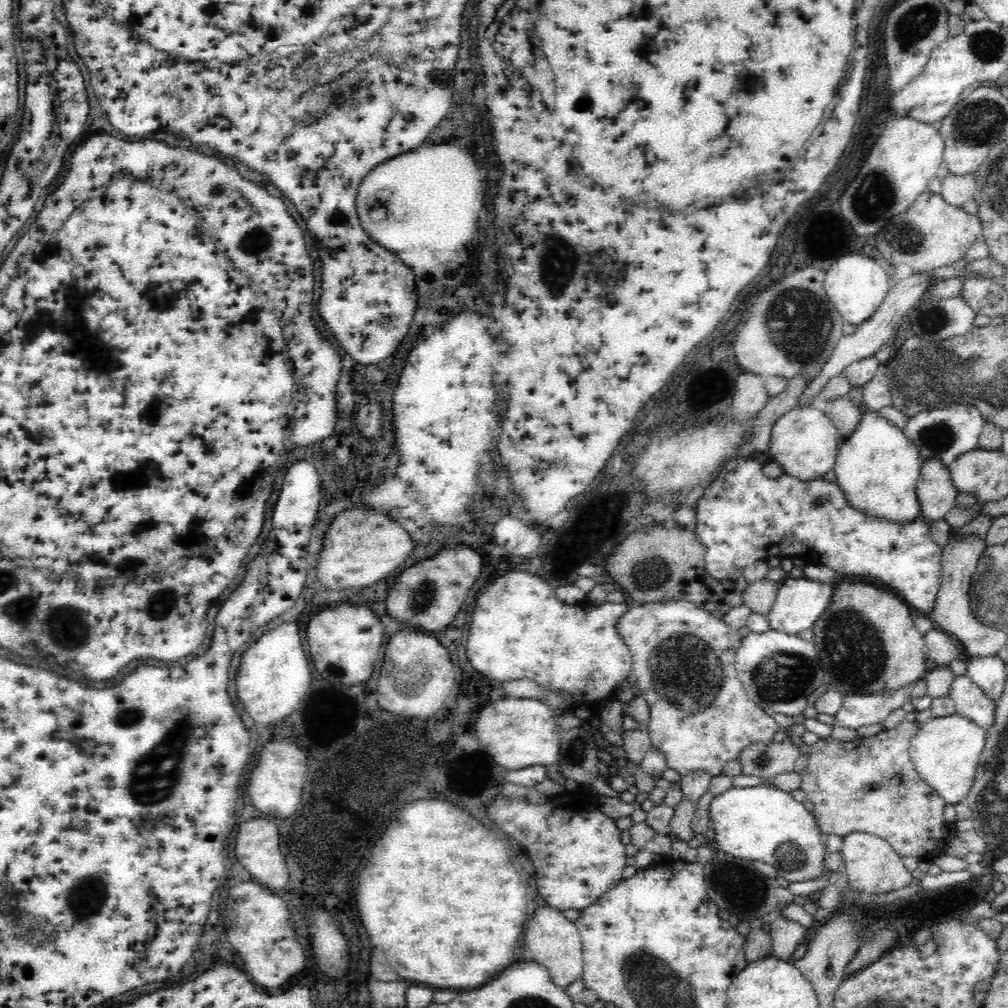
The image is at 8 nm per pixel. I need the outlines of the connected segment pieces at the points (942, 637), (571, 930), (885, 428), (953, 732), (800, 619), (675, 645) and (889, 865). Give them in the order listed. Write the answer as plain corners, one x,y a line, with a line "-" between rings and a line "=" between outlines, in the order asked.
933,627
923,636
928,648
928,659
932,667
948,667
956,658
960,659
961,650
952,644
952,638
940,628
=
554,906
536,908
523,939
525,948
530,950
531,960
547,968
554,984
566,988
583,974
583,947
579,931
576,924
567,920
563,912
=
868,410
862,413
854,433
846,440
841,440
833,469
838,478
835,484
840,487
852,509
868,517
886,519
896,524
908,524
923,519
916,491
921,462
918,448
906,438
902,429
882,418
877,411
=
958,714
943,718
933,717
928,722
921,724
918,734
912,738
909,746
909,757
924,782
934,789
948,804
954,805
966,800
966,796
968,796
968,792
970,792
970,788
974,784
978,758
982,754
985,742
986,731
=
785,578
781,580
772,608
768,611
770,628
788,634
798,634
810,630
814,622
821,617
832,598
832,584
823,584
808,578
=
687,600
635,604
629,606
628,610
618,618
616,629
618,629
618,633
624,639
624,643
630,649
633,660
631,672
636,676
637,686
640,689
641,695
648,703
649,722
647,724
647,731
649,732
651,745
658,748
659,752
662,750
662,753
666,757
666,763
668,763
670,768
676,770
676,772
683,775
693,770
704,770
712,774
712,776
718,776
722,774
724,764
729,760
737,759
742,749
745,749
753,742
772,740
774,734
780,729
780,725
774,721
774,718
771,718
770,714
767,714
761,706
758,706
758,704
748,698
747,692
738,678
735,667
735,654
743,638
740,637
737,630
730,628
723,619
714,617
710,611
704,610
=
850,832
842,836
840,850
849,879
849,886
862,895
888,894
892,890
906,888
914,878
906,869
903,858
896,853
889,842
883,838
866,832

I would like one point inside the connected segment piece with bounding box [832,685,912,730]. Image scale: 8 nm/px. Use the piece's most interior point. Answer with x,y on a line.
857,710

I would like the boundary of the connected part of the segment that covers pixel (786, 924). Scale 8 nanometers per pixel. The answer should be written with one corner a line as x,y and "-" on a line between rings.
780,917
770,924
772,940
771,954
785,961
790,961
796,948
805,940
807,928
798,922

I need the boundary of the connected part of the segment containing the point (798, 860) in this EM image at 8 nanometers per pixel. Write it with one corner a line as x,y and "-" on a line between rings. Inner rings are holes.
758,785
758,786
747,786
746,788
734,788
730,787
725,792
720,795
714,796
712,802
710,802
710,808
708,808
708,813
710,813
710,827
714,828
715,838
714,841
718,843
718,849
724,851
728,855
735,857
742,857
751,861
762,861
766,864
772,864
776,867
777,877
782,877
788,880
789,882
802,882
804,880
816,880
827,873
832,873
824,865
824,853
826,852
826,843
821,840
821,837
825,835
822,832
822,829
818,826
816,822
816,817
812,815
804,807
804,805
796,801
790,793
784,792
783,790
778,790
771,785

